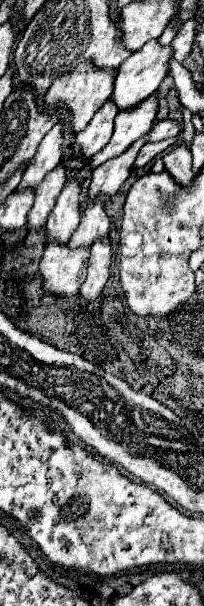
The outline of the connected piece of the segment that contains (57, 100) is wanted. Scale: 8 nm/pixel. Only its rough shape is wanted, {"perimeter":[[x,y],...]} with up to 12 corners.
{"perimeter":[[81,62],[53,80],[45,106],[81,132],[111,98],[115,68]]}

